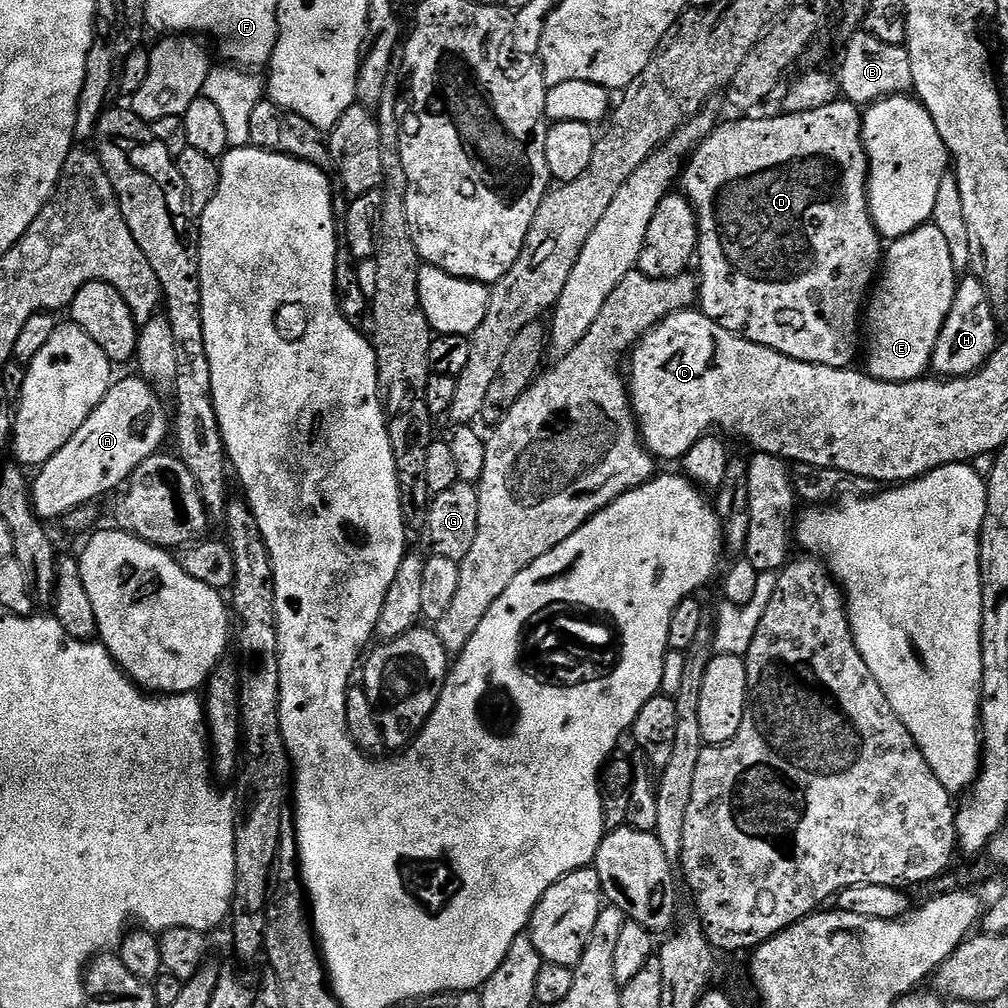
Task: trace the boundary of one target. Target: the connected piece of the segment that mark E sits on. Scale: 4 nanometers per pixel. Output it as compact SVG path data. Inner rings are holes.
M923 224L921 228L915 228L910 234L899 236L887 245L882 271L866 304L866 371L869 376L875 380L902 382L921 379L931 369L934 346L938 346L938 334L942 334L942 326L954 306L957 283L958 270L954 266L954 258L950 256L950 245L936 224Z

